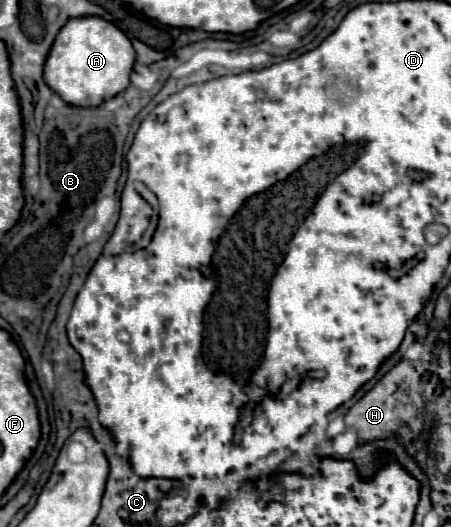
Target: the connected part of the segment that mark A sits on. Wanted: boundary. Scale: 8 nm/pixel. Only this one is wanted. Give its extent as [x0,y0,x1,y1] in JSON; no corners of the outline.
[43,17,135,107]

